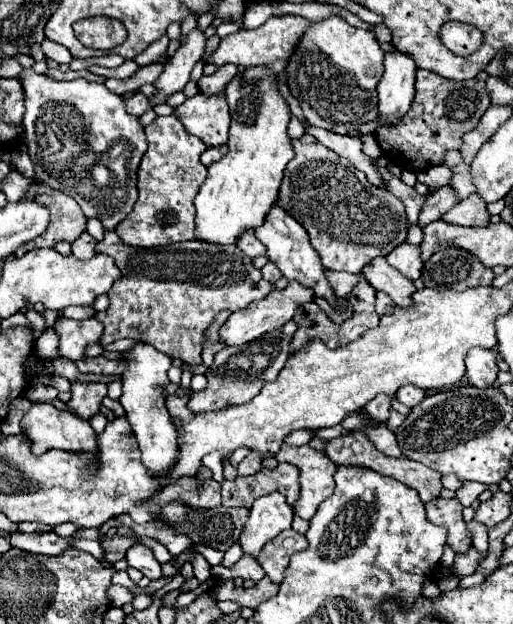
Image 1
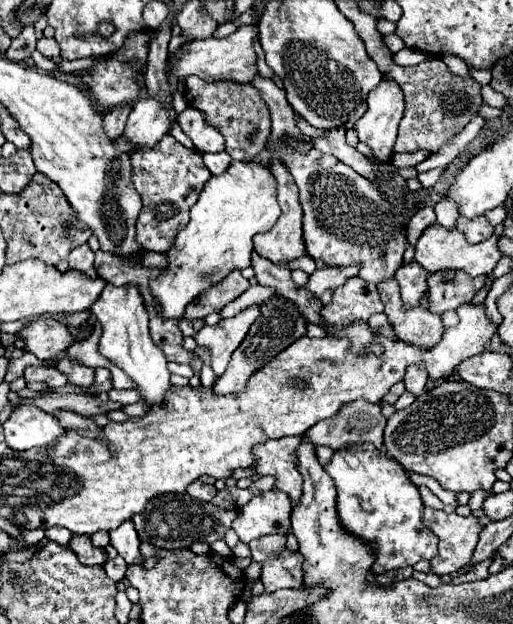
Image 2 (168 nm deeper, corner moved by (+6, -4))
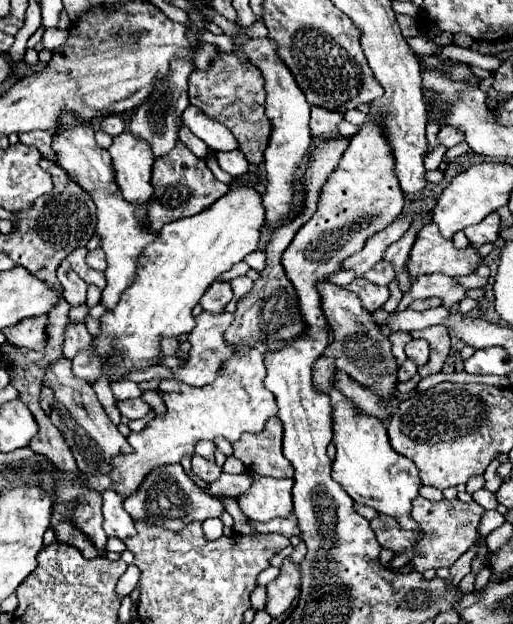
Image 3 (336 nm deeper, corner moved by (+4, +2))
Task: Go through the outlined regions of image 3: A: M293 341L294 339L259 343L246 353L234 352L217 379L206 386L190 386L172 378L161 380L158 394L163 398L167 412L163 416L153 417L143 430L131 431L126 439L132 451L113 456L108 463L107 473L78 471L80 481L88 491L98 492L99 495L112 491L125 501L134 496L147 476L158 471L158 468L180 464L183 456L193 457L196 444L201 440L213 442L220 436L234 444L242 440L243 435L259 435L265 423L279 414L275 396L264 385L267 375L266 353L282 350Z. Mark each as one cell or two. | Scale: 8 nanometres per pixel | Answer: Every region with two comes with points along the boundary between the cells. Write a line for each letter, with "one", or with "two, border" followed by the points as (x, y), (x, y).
A: one

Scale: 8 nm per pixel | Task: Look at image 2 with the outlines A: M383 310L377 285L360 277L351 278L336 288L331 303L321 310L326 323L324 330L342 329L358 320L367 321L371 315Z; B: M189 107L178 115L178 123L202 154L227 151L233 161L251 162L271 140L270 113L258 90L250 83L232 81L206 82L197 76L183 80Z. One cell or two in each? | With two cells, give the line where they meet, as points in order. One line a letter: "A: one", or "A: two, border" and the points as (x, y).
A: one
B: two, border (189, 106), (195, 107), (201, 113), (203, 119), (218, 131), (224, 140), (225, 150)

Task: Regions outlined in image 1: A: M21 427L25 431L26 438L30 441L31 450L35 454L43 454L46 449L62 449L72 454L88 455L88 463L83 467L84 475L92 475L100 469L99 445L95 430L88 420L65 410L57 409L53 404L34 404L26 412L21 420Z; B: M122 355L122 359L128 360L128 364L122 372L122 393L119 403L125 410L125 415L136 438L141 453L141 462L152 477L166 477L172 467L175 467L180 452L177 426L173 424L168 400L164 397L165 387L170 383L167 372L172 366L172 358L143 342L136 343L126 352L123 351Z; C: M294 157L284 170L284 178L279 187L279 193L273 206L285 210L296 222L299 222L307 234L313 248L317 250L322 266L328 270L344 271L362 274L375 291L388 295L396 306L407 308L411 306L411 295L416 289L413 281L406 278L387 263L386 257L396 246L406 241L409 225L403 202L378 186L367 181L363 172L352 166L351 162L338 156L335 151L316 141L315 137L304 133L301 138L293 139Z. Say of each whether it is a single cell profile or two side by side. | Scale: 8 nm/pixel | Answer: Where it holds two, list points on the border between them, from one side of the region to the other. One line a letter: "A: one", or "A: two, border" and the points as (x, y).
A: one
B: one
C: two, border (385, 257), (375, 256), (359, 271), (360, 273)

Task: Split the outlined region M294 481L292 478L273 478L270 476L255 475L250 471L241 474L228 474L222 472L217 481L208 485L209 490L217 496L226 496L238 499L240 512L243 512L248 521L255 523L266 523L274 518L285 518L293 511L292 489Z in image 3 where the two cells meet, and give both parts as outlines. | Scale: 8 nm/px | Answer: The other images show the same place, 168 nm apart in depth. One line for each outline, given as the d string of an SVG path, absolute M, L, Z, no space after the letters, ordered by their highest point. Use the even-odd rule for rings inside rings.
M250 471L241 474L228 474L222 472L217 481L208 485L209 490L217 496L226 496L239 499L254 484L254 477Z
M252 473L252 477L253 486L237 500L240 512L248 521L266 523L292 514L292 478L273 478L255 473Z

